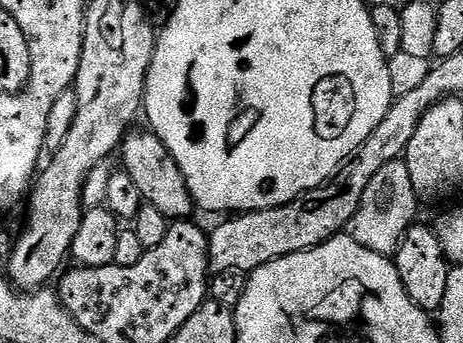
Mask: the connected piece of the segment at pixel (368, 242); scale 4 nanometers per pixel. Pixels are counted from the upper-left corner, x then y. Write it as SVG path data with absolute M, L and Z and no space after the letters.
M404 158L391 161L391 165L383 165L375 177L371 177L371 185L367 185L367 193L363 193L363 201L359 201L359 209L355 209L355 217L351 217L347 234L363 249L371 249L375 253L389 257L396 252L403 237L414 226L419 200L415 193L415 185L411 185L411 173L407 173Z

